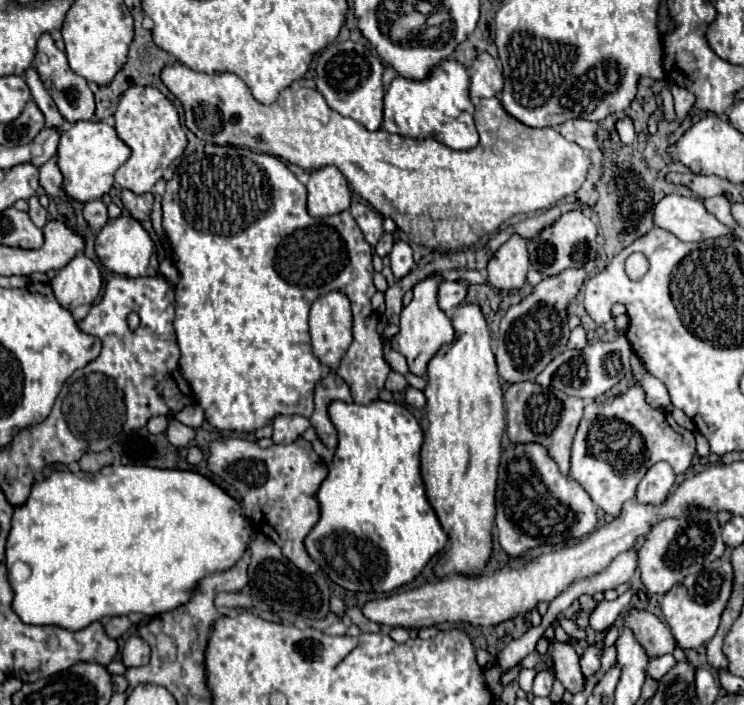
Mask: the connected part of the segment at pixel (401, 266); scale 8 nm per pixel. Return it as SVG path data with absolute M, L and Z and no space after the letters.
M397 240L393 244L393 250L391 250L389 258L391 258L391 270L393 270L397 280L403 278L413 268L413 250L403 240Z

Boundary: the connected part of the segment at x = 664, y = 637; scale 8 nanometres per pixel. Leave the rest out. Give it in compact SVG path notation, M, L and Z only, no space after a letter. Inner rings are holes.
M629 608L623 614L623 628L633 628L633 636L647 650L649 656L669 654L675 648L673 634L669 628L651 612L641 608Z

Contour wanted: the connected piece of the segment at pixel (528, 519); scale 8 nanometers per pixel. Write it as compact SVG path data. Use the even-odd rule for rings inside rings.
M517 444L503 448L499 464L497 482L497 530L503 550L511 556L519 556L525 550L545 546L545 544L569 544L571 540L581 540L597 528L597 510L589 494L567 474L561 474L555 460L549 456L547 448L541 444Z

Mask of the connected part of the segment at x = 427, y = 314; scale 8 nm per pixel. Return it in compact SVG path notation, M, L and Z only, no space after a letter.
M431 274L425 280L417 282L413 286L413 300L407 308L401 312L401 324L399 324L399 334L391 340L391 348L401 352L407 358L409 370L417 376L425 376L427 372L427 362L437 354L437 350L443 344L451 344L455 340L453 324L445 312L441 312L437 304L437 288L439 288L441 274Z

